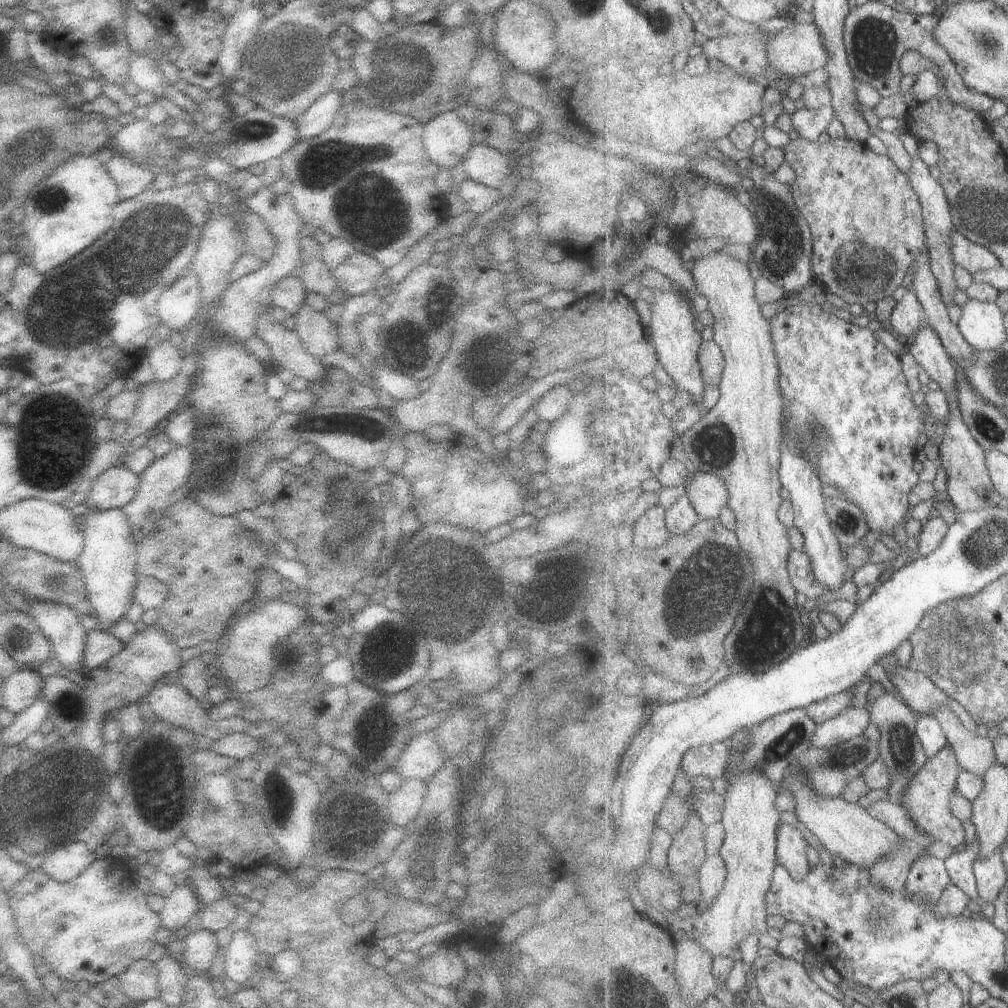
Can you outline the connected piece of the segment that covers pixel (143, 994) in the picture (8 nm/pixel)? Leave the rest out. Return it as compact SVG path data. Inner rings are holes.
M146 957L137 960L119 976L124 994L131 1002L140 1002L158 998L159 968L157 963L149 961Z

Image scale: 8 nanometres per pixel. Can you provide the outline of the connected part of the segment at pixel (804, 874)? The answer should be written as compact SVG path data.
M780 822L778 834L779 864L791 871L796 881L804 881L812 872L812 864L808 858L810 844L804 836L801 826Z

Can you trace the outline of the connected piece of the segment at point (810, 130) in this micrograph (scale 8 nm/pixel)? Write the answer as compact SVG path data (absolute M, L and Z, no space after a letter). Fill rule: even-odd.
M832 104L824 105L819 109L803 108L792 114L794 130L811 141L818 141L818 138L827 132L830 124L837 119L836 109Z

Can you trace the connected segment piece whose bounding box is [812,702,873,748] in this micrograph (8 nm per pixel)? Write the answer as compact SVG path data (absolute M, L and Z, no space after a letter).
M859 702L820 724L812 744L816 748L836 748L839 744L865 735L870 722L873 722L871 712L863 702Z

